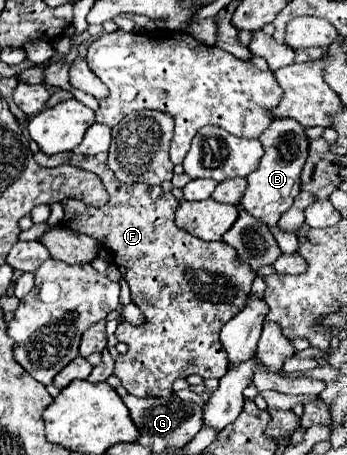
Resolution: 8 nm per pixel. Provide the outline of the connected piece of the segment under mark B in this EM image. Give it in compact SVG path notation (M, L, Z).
M274 119L268 125L268 129L258 137L258 141L264 145L266 153L264 153L258 169L246 177L248 189L246 189L246 195L242 197L242 207L250 215L262 219L264 223L268 223L268 227L272 227L272 234L283 253L294 254L297 253L299 247L296 235L283 232L276 223L278 223L280 215L290 209L290 205L294 203L294 197L300 191L300 173L308 159L310 141L306 137L306 129L294 119Z

